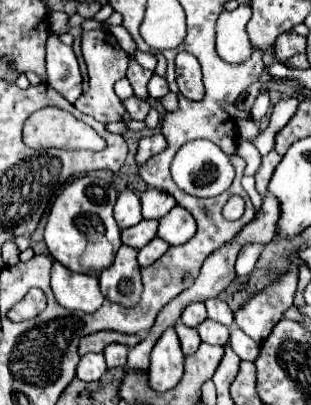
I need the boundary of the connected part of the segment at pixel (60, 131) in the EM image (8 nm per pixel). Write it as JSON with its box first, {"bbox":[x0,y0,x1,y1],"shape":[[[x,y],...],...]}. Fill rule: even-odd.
{"bbox":[23,108,104,150],"shape":[[[41,108],[33,112],[23,126],[23,140],[29,148],[63,148],[63,150],[104,149],[104,139],[87,124],[75,120],[59,108]]]}

